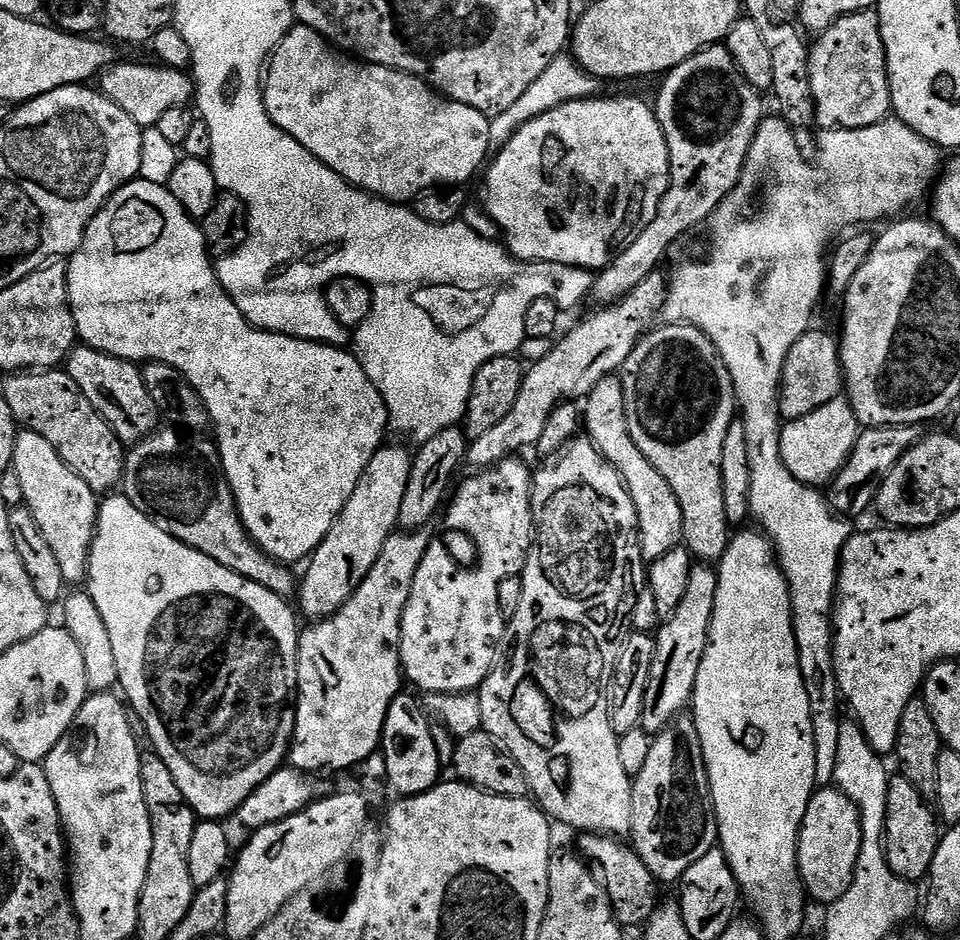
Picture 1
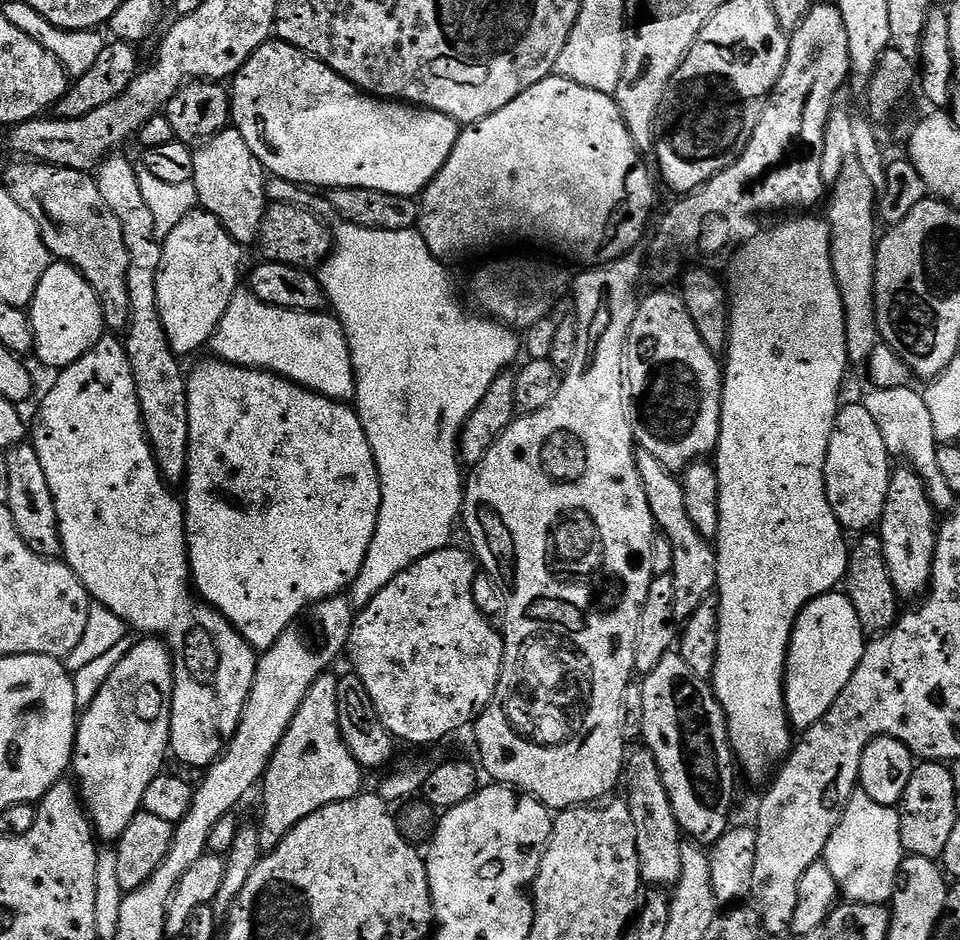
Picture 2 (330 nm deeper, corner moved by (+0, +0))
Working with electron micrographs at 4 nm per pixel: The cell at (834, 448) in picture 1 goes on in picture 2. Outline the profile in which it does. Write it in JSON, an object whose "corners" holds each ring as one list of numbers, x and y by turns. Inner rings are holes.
{"corners":[[863,402,845,403,836,414,824,467,826,494,841,528,864,534,879,525,894,471,888,463,890,457,886,442,882,442,882,430,878,430,870,410,866,410]]}

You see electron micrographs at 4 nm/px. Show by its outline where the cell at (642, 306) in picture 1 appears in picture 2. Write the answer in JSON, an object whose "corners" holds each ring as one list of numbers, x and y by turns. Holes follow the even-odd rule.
{"corners":[[813,3,806,18,790,34,782,78,778,78,768,101,764,103,762,118,758,126,754,126,754,134,746,150,742,150,742,154,729,168,710,178,703,186,681,195,677,199,680,201,661,218,660,225,656,228,656,237,652,240,652,252,660,259,656,268,662,279,675,281,681,275,680,263,684,256,700,255,704,262,712,262,708,260,716,260,719,256,731,257,745,242,757,235,756,219,763,212,780,212,783,208,808,210,811,209,808,208,811,204,816,204,819,200,821,203,825,199,822,146,826,142,826,122,837,103,836,95,839,94,840,87,849,83,851,70,850,42,846,38,842,14,835,3]]}

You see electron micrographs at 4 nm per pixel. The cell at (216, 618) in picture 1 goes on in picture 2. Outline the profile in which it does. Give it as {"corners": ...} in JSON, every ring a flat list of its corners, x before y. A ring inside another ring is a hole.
{"corners":[[112,334,101,336,100,341,92,347,90,352,78,358,78,362,63,369,57,376,60,377,53,382,52,389,45,394,44,401,40,404,40,413,36,416,36,428,34,424,30,432,30,443,38,450,38,458,42,458,42,470,46,470,46,482,50,482,50,490,54,494,56,513,60,519,60,546,63,559,72,567,74,574,78,574,89,597,99,607,101,604,102,607,109,608,118,619,125,620,132,628,137,628,140,634,147,634,152,638,163,638,166,641,168,651,172,653,172,715,168,717,170,752,173,757,176,755,182,763,189,764,192,768,207,769,224,753,229,740,238,730,238,722,242,718,244,707,250,698,250,690,254,686,257,649,250,647,239,630,218,609,211,608,209,604,199,599,194,591,188,571,188,543,184,537,184,506,179,495,172,496,171,490,168,489,171,487,160,475,156,457,152,455,152,445,148,442,148,433,144,431,144,420,140,417,140,399,136,393,136,383,128,361,125,341]]}

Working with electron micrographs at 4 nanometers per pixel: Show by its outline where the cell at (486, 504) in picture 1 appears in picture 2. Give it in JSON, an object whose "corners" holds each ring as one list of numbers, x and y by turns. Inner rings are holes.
{"corners":[[449,546,432,552,418,563,412,564,402,574,398,574,398,578,394,578,394,582,390,582,386,590,382,590,366,607,355,613,352,622,352,633,346,649,346,656,352,659,351,671,358,678,362,678,362,686,366,686,366,694,370,694,370,702,374,702,374,710,378,710,378,718,382,718,382,726,386,726,386,730,390,730,390,734,403,743,405,740,408,744,436,744,439,740,446,739,451,732,456,732,467,724,469,727,488,709,488,703,494,698,500,681,500,671,504,661,504,638,498,631,497,625,484,616,475,605,474,580,478,573,478,561,475,555,471,551,463,552,456,547]]}

